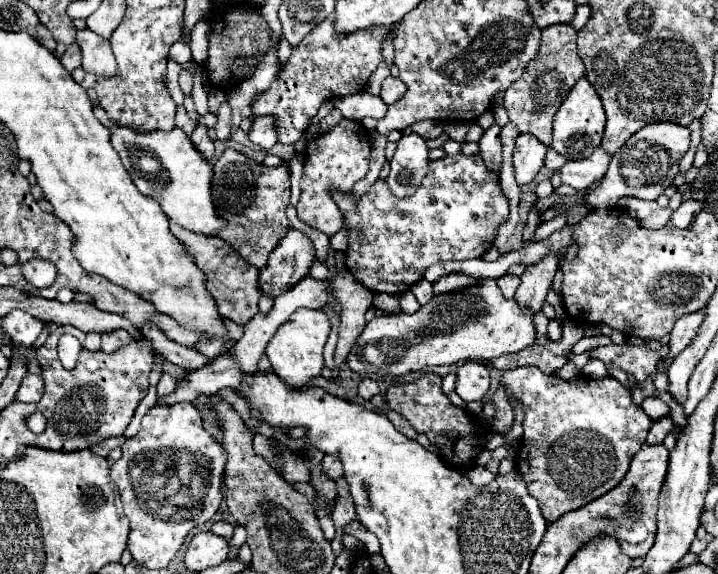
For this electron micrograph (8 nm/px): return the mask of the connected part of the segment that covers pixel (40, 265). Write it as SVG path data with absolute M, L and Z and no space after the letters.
M30 259L22 265L22 275L36 289L46 289L56 281L56 265L46 259Z

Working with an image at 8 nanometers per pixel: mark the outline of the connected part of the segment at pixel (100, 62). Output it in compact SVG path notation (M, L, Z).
M82 29L76 33L76 43L82 47L82 69L94 73L96 77L114 77L118 75L116 59L110 49L110 41L100 35Z

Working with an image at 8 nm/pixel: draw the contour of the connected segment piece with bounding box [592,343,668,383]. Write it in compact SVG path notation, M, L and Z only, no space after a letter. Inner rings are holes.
M608 345L608 347L596 347L592 351L592 357L602 359L606 365L616 365L624 369L628 375L634 375L638 383L646 381L654 371L656 363L668 355L668 345L662 345L660 349L650 349L646 345Z

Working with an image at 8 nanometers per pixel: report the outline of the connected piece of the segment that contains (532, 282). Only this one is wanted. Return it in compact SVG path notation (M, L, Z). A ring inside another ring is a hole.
M552 253L534 267L526 267L522 273L522 283L514 295L520 307L532 309L538 313L546 301L546 293L554 281L554 273L558 269L558 257Z

